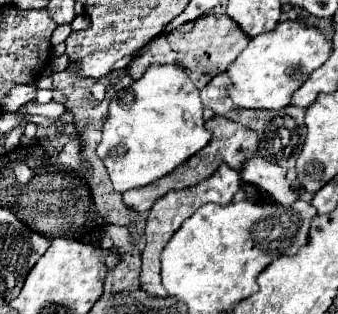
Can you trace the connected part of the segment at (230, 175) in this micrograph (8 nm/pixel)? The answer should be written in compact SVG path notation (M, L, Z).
M224 164L208 180L204 180L204 182L192 186L192 188L186 188L186 190L172 190L164 198L154 202L154 206L150 210L150 216L146 220L146 246L144 246L142 256L140 256L142 258L142 268L140 268L140 288L142 290L146 290L150 296L160 296L160 298L168 296L168 292L164 290L164 286L160 282L160 254L166 248L168 240L182 226L182 222L186 218L190 218L200 206L204 206L208 202L228 204L228 202L232 202L232 196L238 190L240 190L240 174Z

